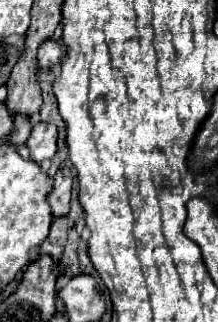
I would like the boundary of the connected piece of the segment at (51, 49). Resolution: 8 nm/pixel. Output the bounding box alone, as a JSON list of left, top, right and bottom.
[38,40,62,70]

